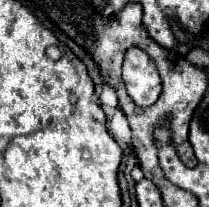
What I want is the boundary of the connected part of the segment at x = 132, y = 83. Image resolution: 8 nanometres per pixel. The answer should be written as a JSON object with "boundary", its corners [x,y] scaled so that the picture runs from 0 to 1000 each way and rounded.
{"boundary":[[[627,227],[589,295],[589,391],[617,469],[675,507],[732,507],[770,459],[770,382],[742,304],[694,266],[694,246]]]}

